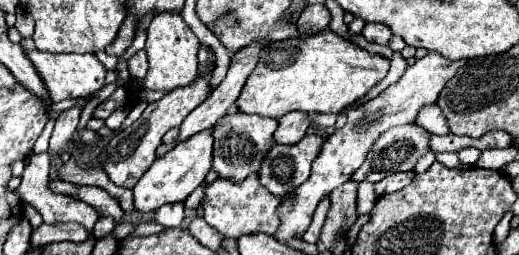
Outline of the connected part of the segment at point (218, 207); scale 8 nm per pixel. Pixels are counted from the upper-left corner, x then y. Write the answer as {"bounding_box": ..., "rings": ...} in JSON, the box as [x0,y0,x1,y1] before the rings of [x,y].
{"bounding_box":[201,173,293,239],"rings":[[[251,173],[241,183],[233,183],[229,179],[217,177],[213,183],[205,185],[205,195],[201,199],[203,219],[213,229],[223,233],[225,237],[237,239],[237,237],[249,235],[249,233],[267,233],[267,235],[273,237],[277,227],[281,225],[281,221],[279,221],[279,205],[283,203],[285,197],[291,197],[291,195],[293,195],[293,191],[289,191],[285,195],[269,193],[259,183],[259,173]]]}

